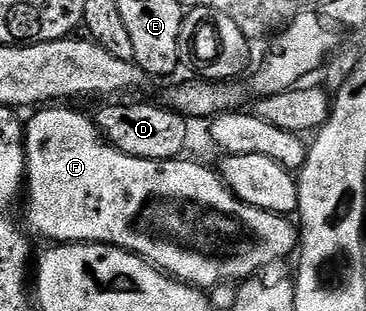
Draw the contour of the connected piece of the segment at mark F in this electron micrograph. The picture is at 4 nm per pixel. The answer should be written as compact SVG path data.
M45 106L34 114L24 125L25 130L25 163L27 165L27 200L29 205L25 208L25 220L30 233L38 232L46 236L49 242L57 244L113 244L128 252L134 252L136 256L142 256L148 264L170 275L182 284L191 284L194 288L212 290L219 284L230 282L244 282L261 274L268 264L281 260L298 251L299 232L296 227L288 224L284 215L276 212L268 212L262 208L256 208L250 204L244 204L241 199L225 184L216 171L204 168L193 160L178 158L175 160L148 160L147 158L131 158L131 154L123 154L115 146L111 146L101 135L92 115L84 116L69 106Z

